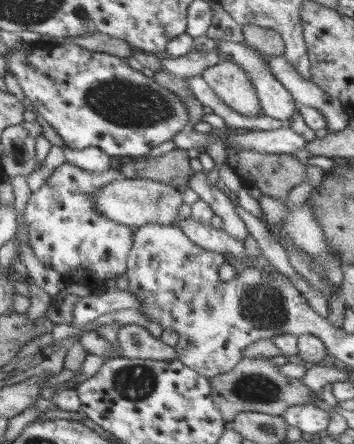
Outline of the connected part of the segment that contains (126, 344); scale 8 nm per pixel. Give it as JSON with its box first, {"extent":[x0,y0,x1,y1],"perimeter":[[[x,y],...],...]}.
{"extent":[117,324,176,361],"perimeter":[[[123,324],[117,331],[117,337],[125,358],[156,361],[176,359],[174,347],[162,343],[139,324]]]}

